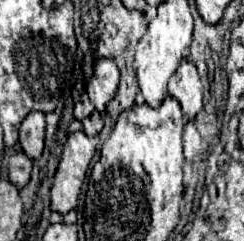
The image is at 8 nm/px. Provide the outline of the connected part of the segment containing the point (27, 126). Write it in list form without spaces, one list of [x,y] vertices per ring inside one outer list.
[[[31,112],[19,128],[21,148],[27,156],[37,160],[43,152],[43,140],[45,140],[45,114],[43,112]]]

